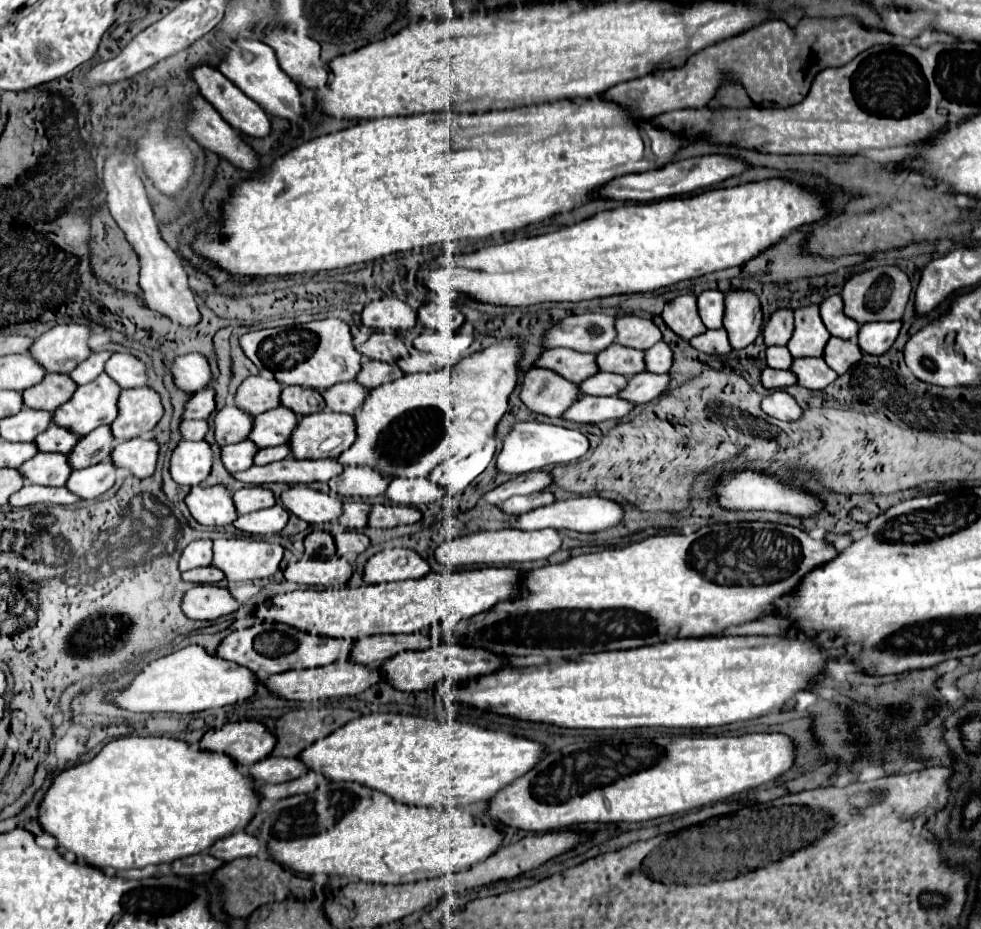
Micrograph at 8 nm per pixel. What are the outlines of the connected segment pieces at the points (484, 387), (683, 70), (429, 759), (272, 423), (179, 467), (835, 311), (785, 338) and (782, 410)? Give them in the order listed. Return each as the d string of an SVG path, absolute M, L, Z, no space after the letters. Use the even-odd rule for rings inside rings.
M514 339L502 341L490 349L474 353L462 359L450 369L440 369L432 373L412 373L404 375L392 383L384 383L372 391L364 403L352 415L356 421L356 441L350 449L336 457L344 467L370 467L386 479L394 477L426 477L446 455L446 449L452 447L458 437L456 431L474 431L474 447L482 449L496 431L498 421L506 413L508 395L514 391L518 381L518 361L520 361L520 343Z
M802 19L796 29L788 27L784 21L770 21L736 35L734 39L724 39L724 43L698 51L682 67L658 69L640 79L610 87L600 97L606 101L612 99L612 103L618 103L628 113L638 117L646 115L648 119L674 109L706 107L724 75L738 79L754 105L790 107L806 97L818 71L852 61L872 43L880 43L880 31L868 31L854 19Z
M374 713L352 719L348 725L336 729L332 735L312 743L304 749L298 759L308 767L308 771L320 773L328 781L354 781L364 787L386 793L404 805L416 807L446 807L446 805L470 805L478 801L488 801L500 787L512 783L536 765L536 759L544 753L540 743L514 737L510 733L480 729L470 723L460 723L448 717L422 719L414 715L400 713Z
M276 407L272 411L266 411L264 415L256 415L248 437L260 449L284 445L288 443L294 427L296 427L296 415L292 415L292 411L286 411L284 407Z
M182 439L170 457L170 475L178 485L200 485L212 467L212 449L206 441Z
M832 295L820 305L820 317L822 317L822 321L824 321L824 325L832 337L856 339L860 325L854 319L848 319L842 313L842 309L844 309L844 305L842 305L840 295Z
M778 309L764 327L764 345L786 345L794 331L794 313L790 309Z
M774 391L762 399L762 411L780 421L796 421L802 417L802 407L786 391Z

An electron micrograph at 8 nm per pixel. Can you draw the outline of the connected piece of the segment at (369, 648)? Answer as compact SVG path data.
M410 633L410 635L374 635L368 639L354 641L350 659L356 663L364 663L366 667L374 667L384 663L386 659L394 657L400 651L414 651L414 649L428 649L432 645L430 637L424 633Z

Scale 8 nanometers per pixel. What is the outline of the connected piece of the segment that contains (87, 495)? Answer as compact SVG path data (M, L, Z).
M110 461L92 465L88 469L78 469L72 471L66 489L78 495L80 499L96 499L104 491L108 491L116 481L116 467L112 467Z

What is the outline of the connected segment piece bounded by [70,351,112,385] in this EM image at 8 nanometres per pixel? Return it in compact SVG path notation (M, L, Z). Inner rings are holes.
M102 351L102 353L92 353L88 359L84 359L72 373L70 373L70 379L76 383L76 385L84 385L92 379L96 379L102 371L104 371L104 359L108 359L112 353L108 351Z

